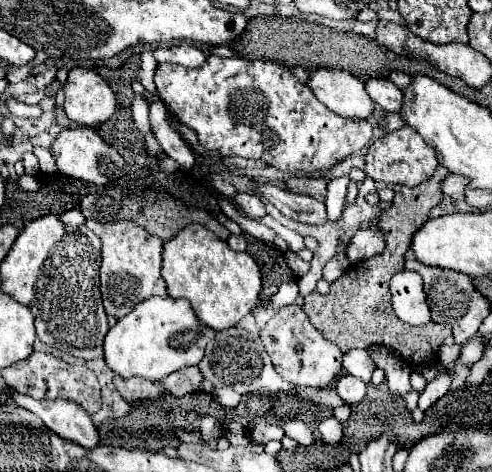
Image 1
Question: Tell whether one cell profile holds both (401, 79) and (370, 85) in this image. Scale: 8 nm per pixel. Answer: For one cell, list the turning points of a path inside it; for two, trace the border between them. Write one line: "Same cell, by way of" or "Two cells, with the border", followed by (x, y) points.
Two cells, with the border (386, 77), (388, 80), (390, 80), (390, 82), (392, 82), (392, 84), (394, 84), (394, 86), (397, 86), (402, 90)

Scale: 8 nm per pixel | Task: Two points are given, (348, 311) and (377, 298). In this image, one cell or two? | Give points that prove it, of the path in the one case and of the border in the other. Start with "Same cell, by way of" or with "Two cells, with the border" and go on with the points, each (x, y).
Same cell, by way of (362, 307)

